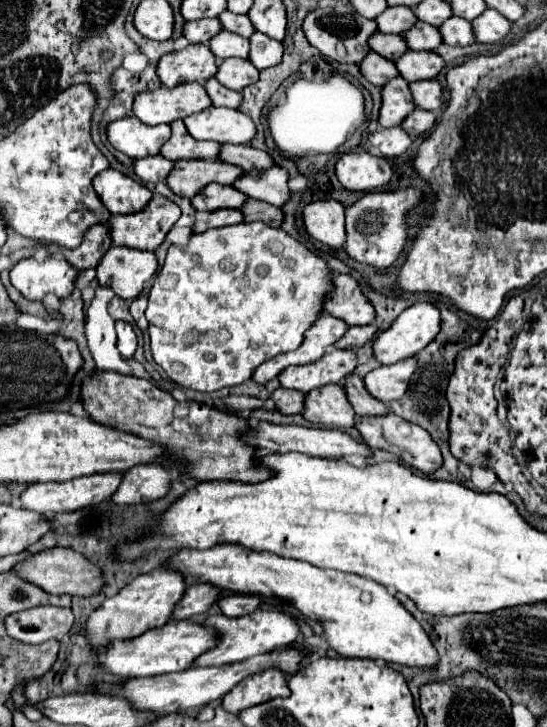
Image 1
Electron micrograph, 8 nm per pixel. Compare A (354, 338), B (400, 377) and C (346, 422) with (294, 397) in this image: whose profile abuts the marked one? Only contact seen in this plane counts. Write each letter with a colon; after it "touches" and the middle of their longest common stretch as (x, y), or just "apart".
A: apart
B: apart
C: touches (304, 402)

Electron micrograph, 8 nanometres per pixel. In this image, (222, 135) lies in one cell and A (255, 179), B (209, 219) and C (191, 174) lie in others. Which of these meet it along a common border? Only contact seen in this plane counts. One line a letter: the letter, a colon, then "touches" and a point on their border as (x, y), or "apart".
A: apart
B: apart
C: apart

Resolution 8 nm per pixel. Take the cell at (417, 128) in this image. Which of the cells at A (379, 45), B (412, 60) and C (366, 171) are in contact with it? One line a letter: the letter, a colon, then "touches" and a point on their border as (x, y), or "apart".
A: apart
B: apart
C: apart

